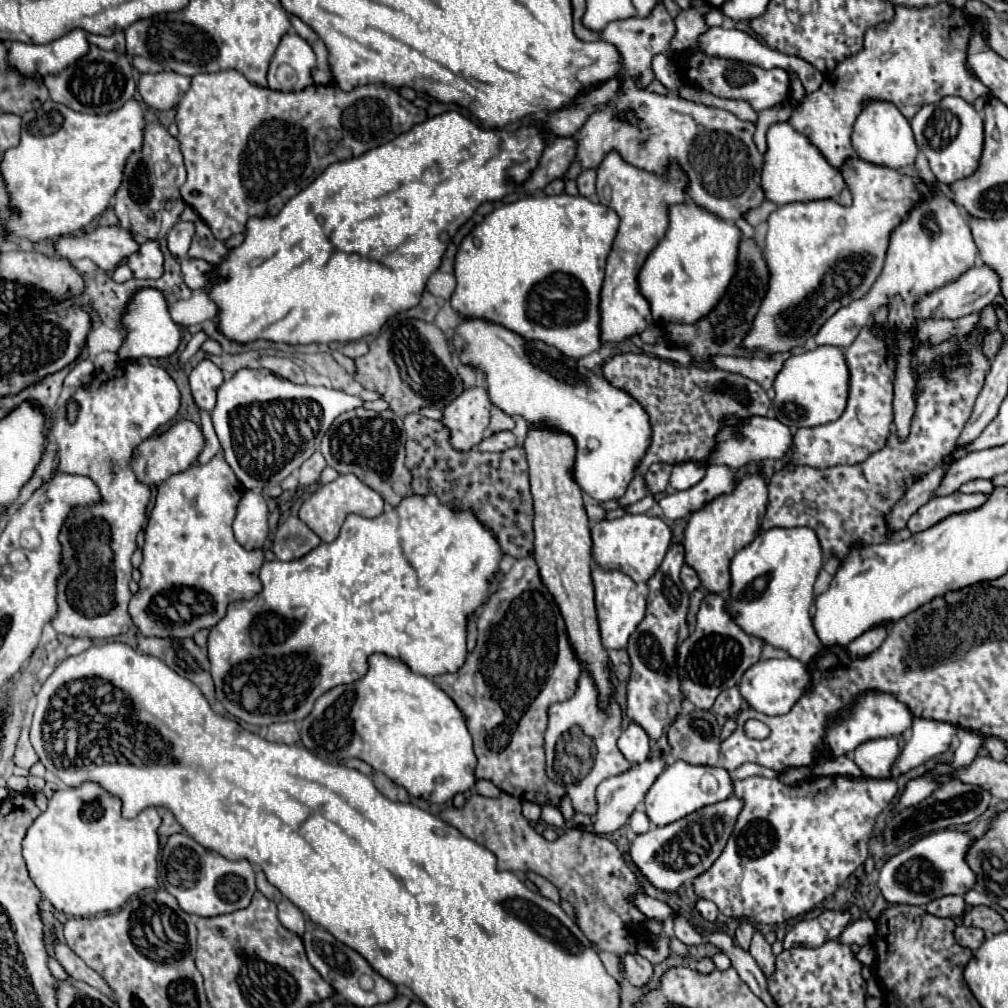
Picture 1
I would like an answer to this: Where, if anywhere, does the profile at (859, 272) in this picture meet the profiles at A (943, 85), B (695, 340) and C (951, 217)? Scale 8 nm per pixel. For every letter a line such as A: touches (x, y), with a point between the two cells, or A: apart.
A: touches (847, 159)
B: touches (761, 300)
C: touches (883, 262)

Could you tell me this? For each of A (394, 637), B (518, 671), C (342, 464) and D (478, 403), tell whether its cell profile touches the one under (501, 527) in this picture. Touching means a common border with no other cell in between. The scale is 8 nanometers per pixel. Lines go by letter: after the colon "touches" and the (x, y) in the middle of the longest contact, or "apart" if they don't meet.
A: touches (471, 511)
B: touches (519, 557)
C: touches (405, 455)
D: touches (449, 439)

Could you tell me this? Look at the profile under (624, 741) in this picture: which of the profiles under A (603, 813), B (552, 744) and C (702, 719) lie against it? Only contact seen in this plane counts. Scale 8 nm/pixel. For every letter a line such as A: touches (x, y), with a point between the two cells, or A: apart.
A: touches (643, 760)
B: touches (620, 751)
C: apart

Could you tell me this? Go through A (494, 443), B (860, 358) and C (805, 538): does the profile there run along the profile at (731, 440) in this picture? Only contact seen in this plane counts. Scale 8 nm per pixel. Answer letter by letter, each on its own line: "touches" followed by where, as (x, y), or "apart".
A: apart
B: touches (792, 444)
C: apart

